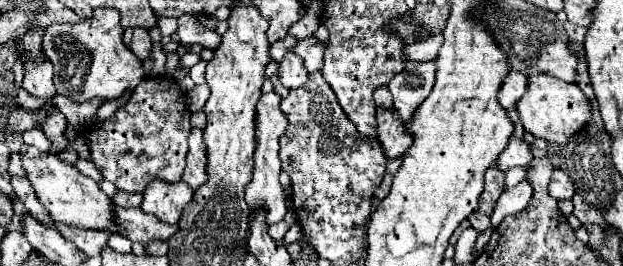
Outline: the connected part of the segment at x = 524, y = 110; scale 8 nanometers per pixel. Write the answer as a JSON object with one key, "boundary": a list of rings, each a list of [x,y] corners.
{"boundary":[[[543,74],[539,78],[529,78],[529,90],[517,102],[517,112],[519,112],[521,124],[527,132],[531,132],[535,138],[543,138],[551,144],[553,142],[569,144],[569,140],[575,134],[579,134],[593,116],[591,102],[577,84],[569,84],[559,78],[543,76]]]}

